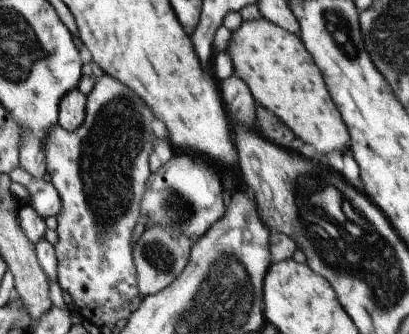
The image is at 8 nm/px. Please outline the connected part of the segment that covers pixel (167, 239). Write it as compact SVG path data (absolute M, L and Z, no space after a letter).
M151 225L135 239L132 246L132 259L135 269L135 283L141 295L148 296L164 289L185 268L192 244L185 235L173 233L171 227Z

